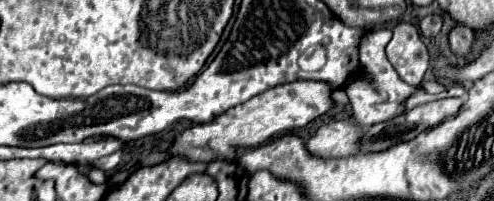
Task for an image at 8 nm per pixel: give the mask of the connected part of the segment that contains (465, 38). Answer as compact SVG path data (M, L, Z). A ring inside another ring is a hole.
M455 26L449 34L449 44L455 56L461 58L469 58L471 56L471 48L475 44L475 32L465 28L465 26Z

